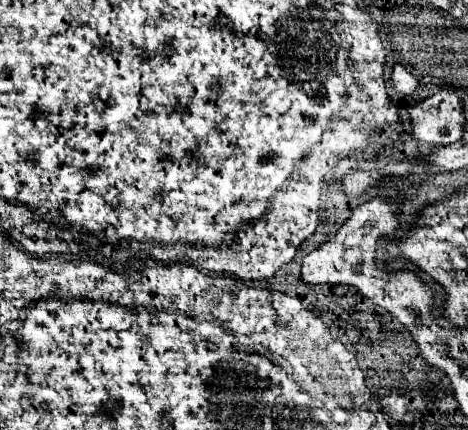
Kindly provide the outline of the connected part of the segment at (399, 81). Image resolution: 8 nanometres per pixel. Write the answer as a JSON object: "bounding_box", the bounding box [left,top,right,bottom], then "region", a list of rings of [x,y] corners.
{"bounding_box":[392,65,418,95],"region":[[[394,65],[394,71],[392,71],[392,87],[398,91],[398,93],[402,93],[402,95],[410,95],[410,93],[414,93],[416,89],[418,89],[418,79],[412,75],[412,73],[408,73],[408,69],[404,67],[404,65]]]}

